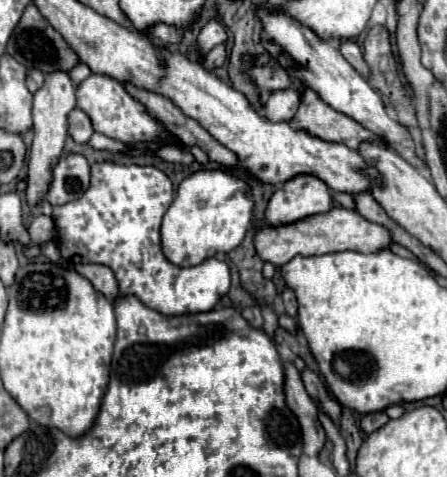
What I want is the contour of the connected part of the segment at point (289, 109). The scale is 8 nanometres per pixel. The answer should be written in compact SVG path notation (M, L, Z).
M297 89L275 91L265 103L265 115L267 119L291 121L299 109L299 103L301 103L301 95Z

